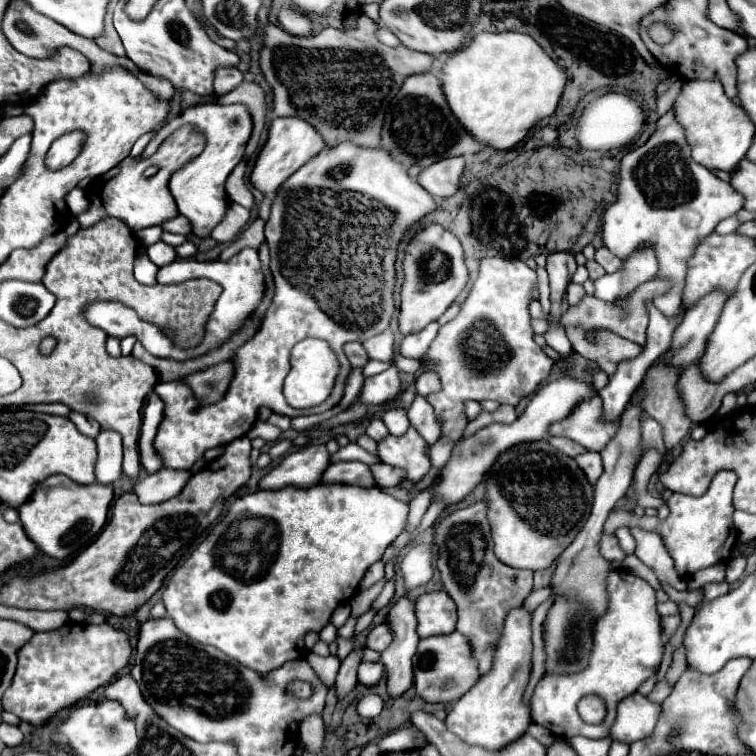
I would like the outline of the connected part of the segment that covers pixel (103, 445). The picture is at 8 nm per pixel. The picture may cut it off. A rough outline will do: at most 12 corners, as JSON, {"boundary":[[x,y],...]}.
{"boundary":[[99,431],[97,483],[121,477],[121,435]]}

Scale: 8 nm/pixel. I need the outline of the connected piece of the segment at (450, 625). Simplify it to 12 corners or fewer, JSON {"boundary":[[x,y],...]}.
{"boundary":[[445,591],[417,599],[417,633],[455,631],[457,609]]}

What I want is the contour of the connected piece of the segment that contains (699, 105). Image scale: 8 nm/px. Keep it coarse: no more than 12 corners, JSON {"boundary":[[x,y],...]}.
{"boundary":[[715,81],[673,103],[691,157],[735,171],[755,125]]}

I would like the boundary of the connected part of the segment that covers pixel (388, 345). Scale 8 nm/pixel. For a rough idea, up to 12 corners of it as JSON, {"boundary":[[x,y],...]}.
{"boundary":[[391,329],[363,343],[371,359],[391,361]]}

